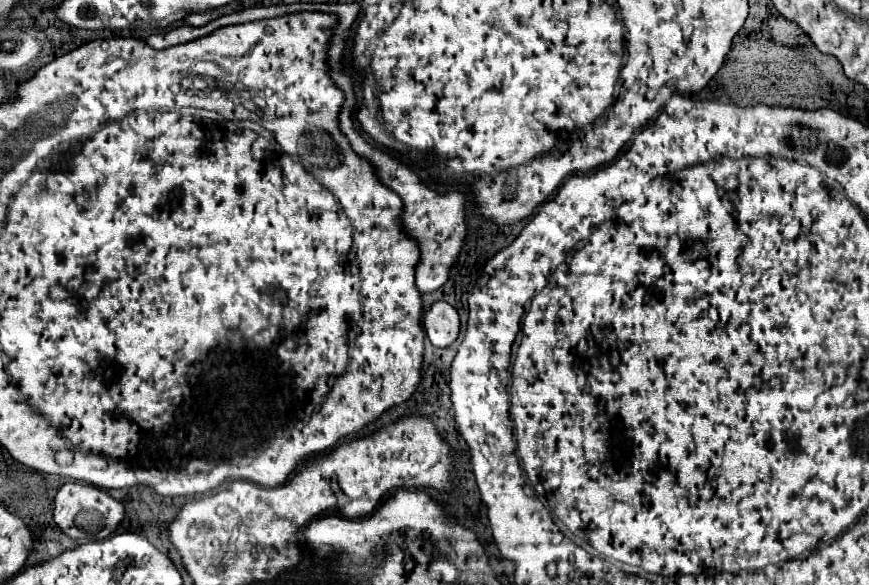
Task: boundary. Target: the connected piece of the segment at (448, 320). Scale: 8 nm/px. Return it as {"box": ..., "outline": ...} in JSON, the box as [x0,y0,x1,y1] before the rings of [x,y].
{"box":[425,301,459,347],"outline":[[[437,301],[425,313],[425,333],[435,347],[449,347],[459,337],[459,313],[445,301]]]}

